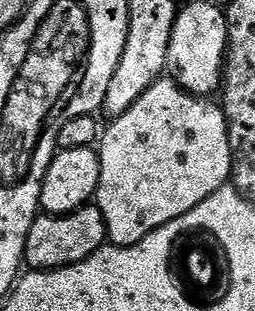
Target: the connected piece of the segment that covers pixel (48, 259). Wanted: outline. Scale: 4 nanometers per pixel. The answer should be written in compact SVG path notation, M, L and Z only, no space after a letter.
M86 206L64 214L41 214L33 221L27 234L25 264L38 272L66 268L91 258L91 254L106 247L108 240L109 227L101 209L96 206Z

